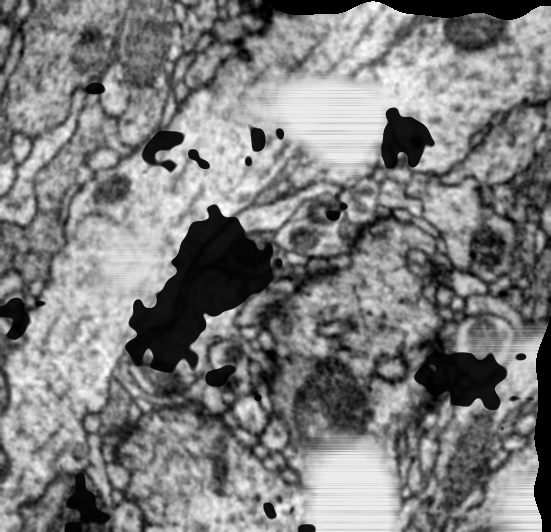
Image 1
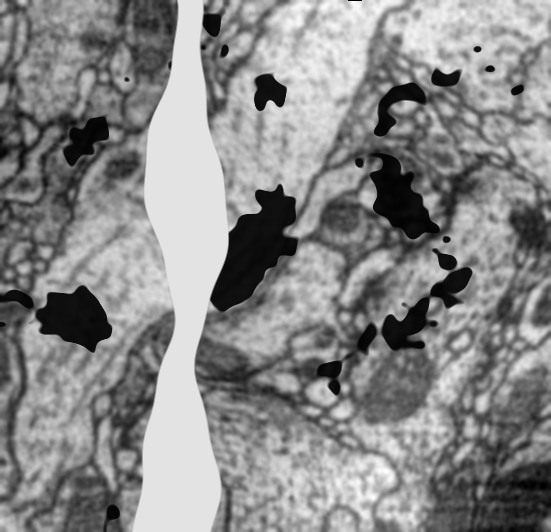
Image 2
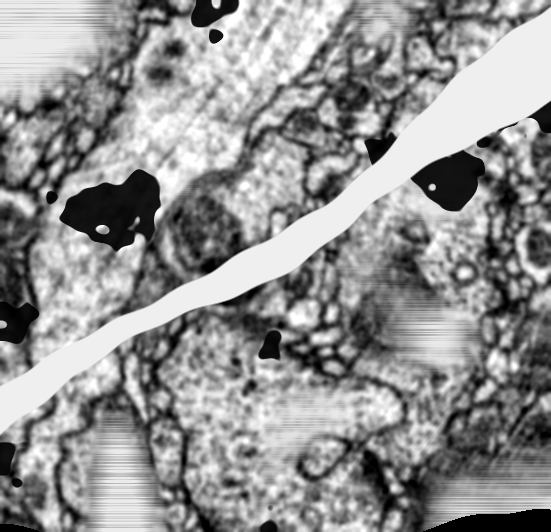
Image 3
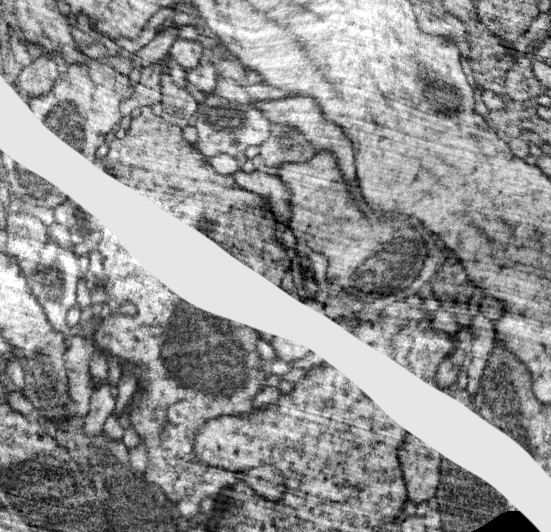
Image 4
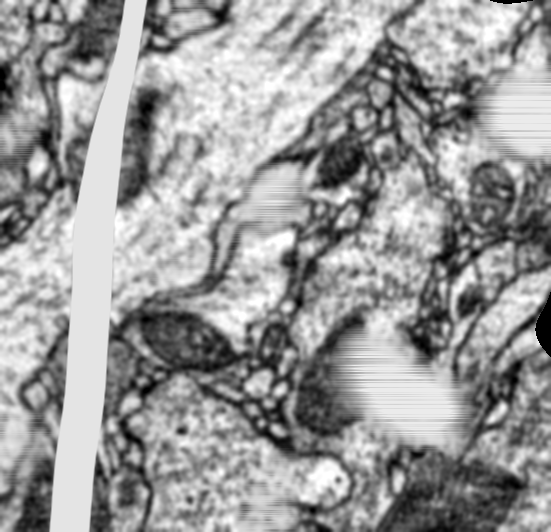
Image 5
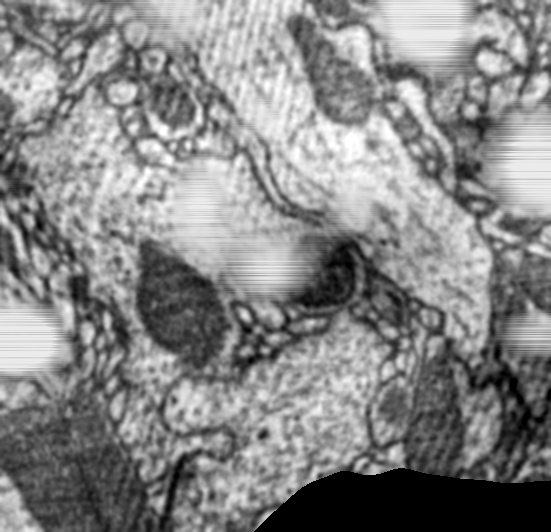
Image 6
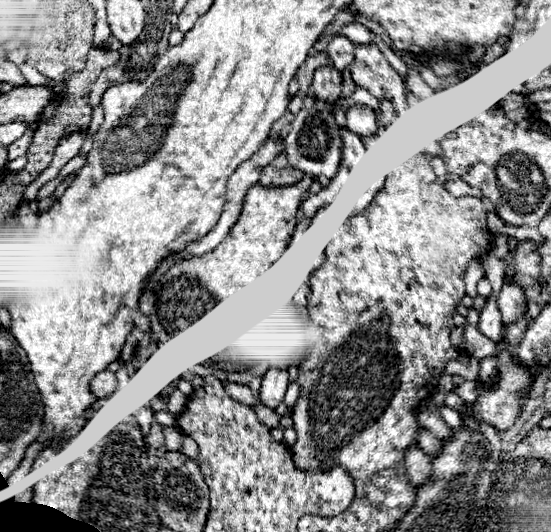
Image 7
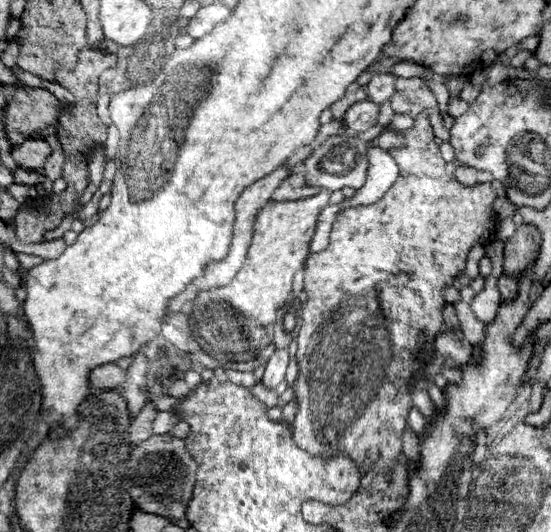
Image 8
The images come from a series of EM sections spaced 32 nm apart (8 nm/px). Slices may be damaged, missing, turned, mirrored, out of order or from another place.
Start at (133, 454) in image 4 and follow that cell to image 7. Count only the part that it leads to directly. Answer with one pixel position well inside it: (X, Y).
(419, 463)

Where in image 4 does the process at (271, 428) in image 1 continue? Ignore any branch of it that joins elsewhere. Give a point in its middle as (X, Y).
(277, 368)

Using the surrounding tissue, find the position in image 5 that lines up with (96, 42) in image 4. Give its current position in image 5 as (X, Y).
(462, 104)

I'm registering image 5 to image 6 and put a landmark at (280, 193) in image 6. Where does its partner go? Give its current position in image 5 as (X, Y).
(207, 272)

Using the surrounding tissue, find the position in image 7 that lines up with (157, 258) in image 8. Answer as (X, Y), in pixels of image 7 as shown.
(132, 230)

